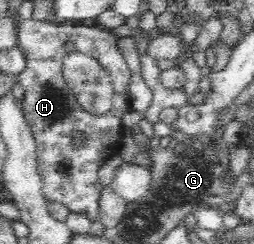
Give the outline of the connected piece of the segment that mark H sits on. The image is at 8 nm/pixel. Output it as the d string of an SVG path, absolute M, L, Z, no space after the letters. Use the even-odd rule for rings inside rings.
M29 16L25 19L19 18L17 21L19 33L17 33L17 46L25 50L25 58L27 58L27 67L17 75L19 85L23 87L24 95L21 102L23 117L33 134L36 150L34 151L35 164L37 164L37 176L41 178L41 196L45 200L45 204L62 203L72 213L81 213L92 222L98 219L98 210L100 207L100 198L104 186L98 178L98 170L109 158L118 153L121 137L124 127L121 119L131 107L129 103L129 84L131 83L131 70L127 66L117 41L119 33L101 29L97 25L85 26L81 24L73 24L71 22L56 23L48 20L35 20ZM71 52L81 52L89 54L97 59L101 66L107 70L113 84L112 107L105 115L89 115L85 113L81 107L77 105L74 97L71 95L69 88L63 81L61 73L61 60ZM73 130L79 130L85 133L85 145L75 149L70 145L70 133Z

